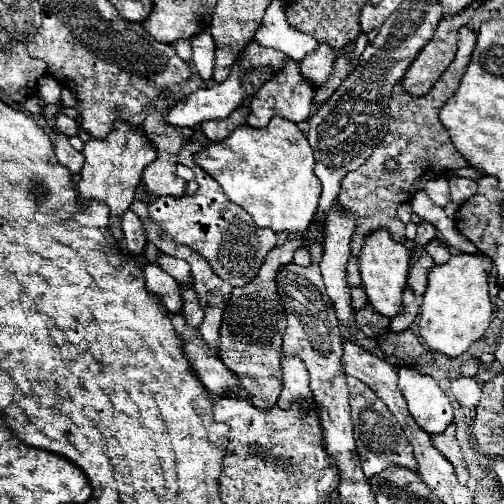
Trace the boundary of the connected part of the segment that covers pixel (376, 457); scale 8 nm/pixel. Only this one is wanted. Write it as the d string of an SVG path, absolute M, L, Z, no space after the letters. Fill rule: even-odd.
M347 376L347 384L351 390L351 420L353 420L353 432L355 432L355 442L357 442L357 452L359 452L363 472L369 478L373 474L387 470L389 466L401 466L417 472L413 446L405 438L403 428L397 422L393 422L393 414L387 410L385 402L371 388L367 388L361 380L353 376Z

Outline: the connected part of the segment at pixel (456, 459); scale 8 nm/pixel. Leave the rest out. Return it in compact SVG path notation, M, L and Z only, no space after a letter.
M449 424L443 432L433 434L433 436L431 436L431 442L433 442L433 446L455 466L459 484L467 484L469 472L467 472L463 454L461 454L461 450L459 450L459 444L457 444L457 438L455 438L455 426Z

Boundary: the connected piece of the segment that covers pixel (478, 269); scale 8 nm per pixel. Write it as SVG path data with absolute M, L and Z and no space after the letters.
M457 254L451 256L449 262L431 268L419 322L419 334L431 350L455 358L485 334L493 314L491 296L487 292L491 268L493 260L485 254Z

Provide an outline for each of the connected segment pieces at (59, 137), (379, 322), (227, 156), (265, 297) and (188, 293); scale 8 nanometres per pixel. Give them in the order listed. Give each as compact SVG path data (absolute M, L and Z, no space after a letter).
M55 130L55 156L57 160L71 170L71 174L79 174L83 168L83 154L77 152L71 144L69 138L65 138L61 132Z
M365 304L365 306L355 314L355 322L357 322L357 328L359 328L365 336L369 336L369 338L377 338L381 332L389 330L389 318L377 314L371 304Z
M273 118L265 128L239 126L221 142L209 142L193 160L219 182L231 202L245 208L259 228L305 234L317 212L321 182L313 174L311 146L295 122Z
M303 238L285 240L281 246L275 246L267 254L259 274L249 284L241 288L233 288L231 300L223 312L219 358L239 378L239 384L241 388L245 388L247 396L251 398L251 404L255 404L255 408L261 410L271 408L279 400L279 392L281 392L279 358L281 358L281 344L283 344L283 332L287 320L277 294L275 278L279 268L289 264L293 260L293 252L301 246L305 246Z
M183 288L183 310L181 310L181 314L183 314L183 318L187 320L189 326L193 326L193 328L201 326L203 308L197 300L195 290L191 290L191 288Z

